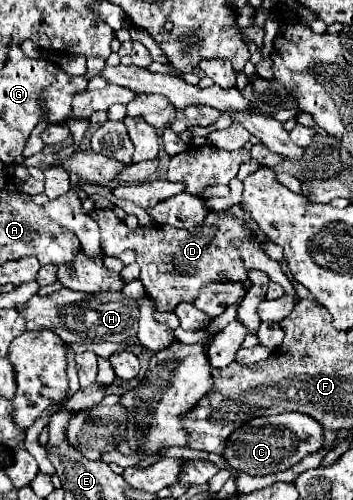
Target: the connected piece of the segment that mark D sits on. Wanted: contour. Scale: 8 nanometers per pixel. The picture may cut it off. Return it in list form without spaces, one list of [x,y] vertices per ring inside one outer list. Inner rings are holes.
[[[99,211],[93,219],[101,227],[101,247],[105,255],[119,255],[125,249],[133,249],[137,253],[137,263],[141,267],[139,279],[143,281],[145,291],[155,299],[157,311],[173,311],[175,305],[183,301],[193,303],[207,281],[245,281],[247,269],[271,269],[271,277],[283,277],[283,283],[289,285],[281,265],[245,241],[249,233],[243,231],[231,213],[211,211],[195,229],[157,225],[153,229],[139,227],[131,231],[119,217],[115,217],[115,213],[107,211]],[[231,239],[241,239],[241,249],[237,249]]]

